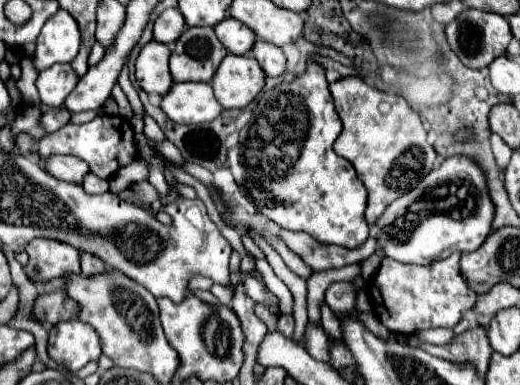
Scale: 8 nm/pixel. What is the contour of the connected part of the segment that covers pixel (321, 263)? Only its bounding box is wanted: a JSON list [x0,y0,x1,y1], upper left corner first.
[276,228,377,270]

